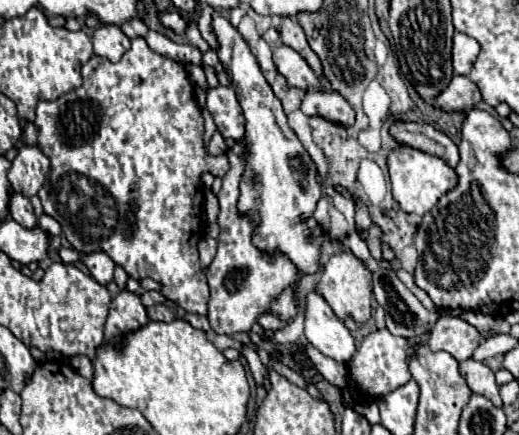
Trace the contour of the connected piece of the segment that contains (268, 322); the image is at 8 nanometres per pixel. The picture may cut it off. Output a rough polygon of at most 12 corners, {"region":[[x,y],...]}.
{"region":[[273,313],[261,315],[263,329],[287,329],[287,321]]}

